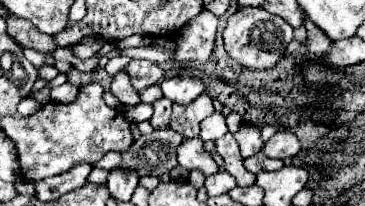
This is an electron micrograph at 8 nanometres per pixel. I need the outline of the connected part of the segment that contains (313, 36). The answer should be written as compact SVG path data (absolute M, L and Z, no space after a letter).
M306 19L306 31L308 31L308 39L306 39L306 47L310 49L310 53L322 57L324 53L328 53L328 49L332 49L334 41L328 41L328 37L324 37L324 31L318 29L310 19Z

